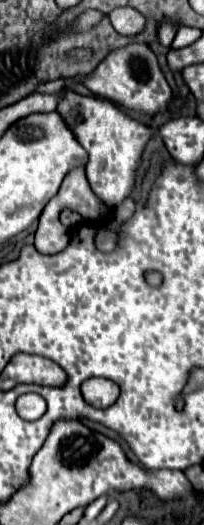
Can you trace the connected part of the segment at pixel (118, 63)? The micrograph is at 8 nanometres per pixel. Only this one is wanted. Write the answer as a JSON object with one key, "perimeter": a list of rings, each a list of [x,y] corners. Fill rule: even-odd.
{"perimeter":[[[127,44],[115,52],[109,52],[91,74],[81,78],[81,84],[101,98],[107,98],[129,110],[139,110],[143,114],[157,114],[171,100],[171,88],[159,68],[157,56],[147,44]]]}

